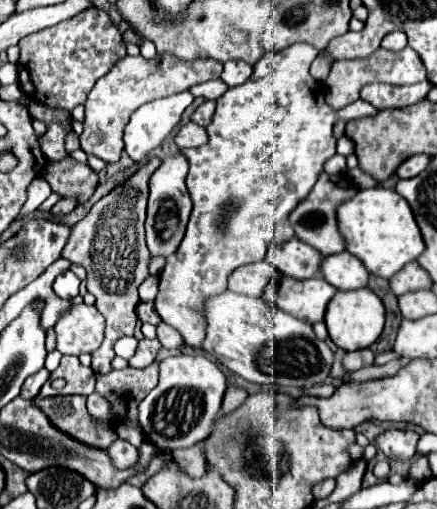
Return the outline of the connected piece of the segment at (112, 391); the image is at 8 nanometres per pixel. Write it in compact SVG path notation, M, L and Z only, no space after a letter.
M152 363L146 369L128 367L124 371L112 371L112 373L106 373L106 375L96 373L96 393L100 393L102 397L108 399L110 411L112 411L110 421L100 421L100 419L96 419L96 421L108 425L110 429L116 429L118 425L126 425L126 423L138 423L136 407L154 389L156 383L158 383L158 363Z

